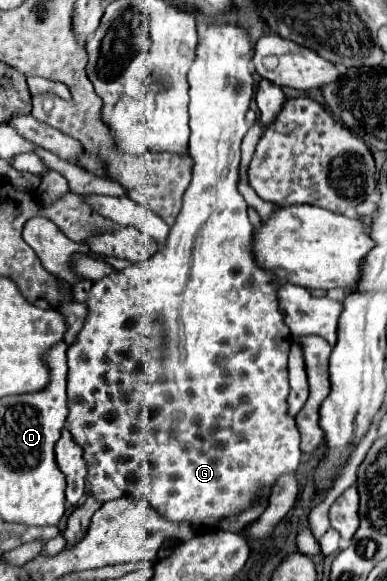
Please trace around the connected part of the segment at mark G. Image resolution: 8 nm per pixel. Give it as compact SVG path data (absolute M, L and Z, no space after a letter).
M212 22L206 26L198 48L192 68L188 72L190 84L190 146L188 152L194 158L194 174L192 182L184 194L182 210L176 218L176 224L170 228L170 236L166 246L152 256L148 262L134 264L126 270L116 272L110 278L98 280L92 284L88 296L90 314L82 332L78 334L74 346L68 348L68 430L72 432L74 440L84 448L84 458L88 462L88 486L92 488L94 496L100 502L116 500L122 496L132 498L146 498L160 514L168 520L190 520L196 534L208 532L214 528L216 520L224 520L234 516L248 506L252 506L256 492L260 488L272 488L276 478L294 472L300 462L300 434L294 424L294 418L288 416L288 352L292 346L292 336L288 326L284 324L284 316L278 308L278 288L284 284L276 274L262 270L252 254L252 234L254 228L248 220L248 206L238 192L238 166L240 166L240 144L244 134L248 132L248 124L244 114L250 106L254 96L254 78L250 72L252 60L252 38L250 34L238 24L226 22Z

